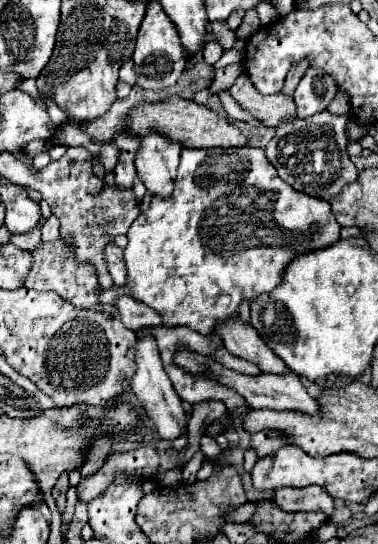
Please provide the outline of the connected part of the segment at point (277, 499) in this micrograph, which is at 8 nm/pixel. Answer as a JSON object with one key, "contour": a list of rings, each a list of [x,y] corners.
{"contour":[[[311,485],[303,489],[291,489],[291,487],[281,487],[273,493],[271,499],[277,507],[283,511],[321,511],[327,517],[333,515],[333,499],[323,487]]]}

